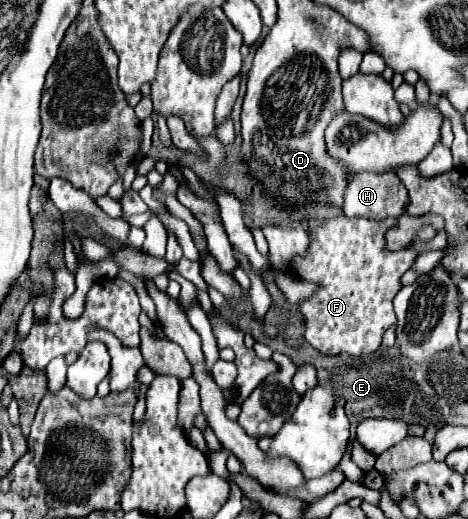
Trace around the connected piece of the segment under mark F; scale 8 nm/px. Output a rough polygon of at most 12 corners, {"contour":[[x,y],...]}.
{"contour":[[308,219],[290,273],[322,355],[366,357],[396,323],[418,251],[396,219]]}

